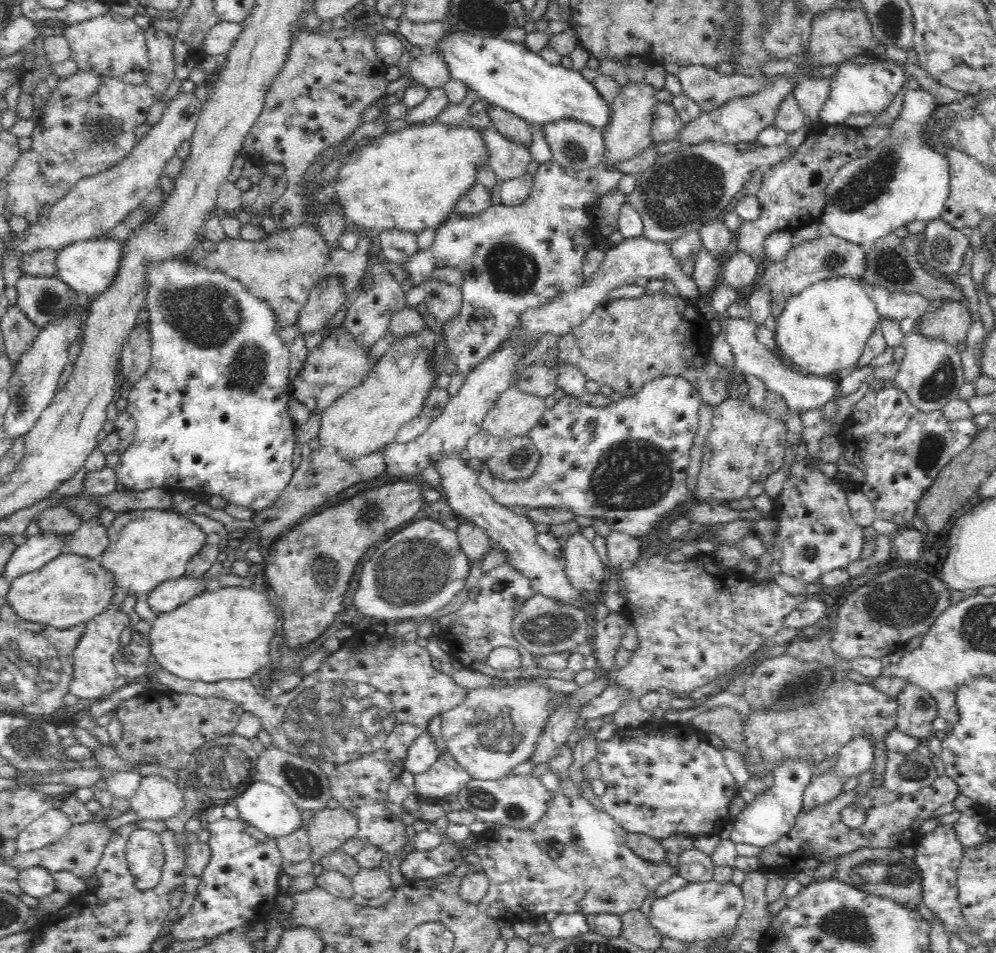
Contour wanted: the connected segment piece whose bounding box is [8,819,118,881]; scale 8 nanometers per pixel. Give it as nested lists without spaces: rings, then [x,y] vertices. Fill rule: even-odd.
[[[104,820],[89,821],[78,825],[72,825],[68,834],[58,842],[49,844],[44,848],[34,850],[28,854],[17,853],[8,864],[18,868],[40,865],[45,866],[50,872],[70,872],[72,871],[78,878],[83,881],[92,880],[99,860],[103,855],[105,846],[112,840],[112,836],[118,828],[104,824]]]

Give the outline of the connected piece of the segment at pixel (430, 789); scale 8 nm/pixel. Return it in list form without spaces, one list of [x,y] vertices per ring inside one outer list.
[[[448,747],[440,750],[440,754],[426,770],[413,775],[416,796],[421,801],[438,804],[444,802],[450,794],[458,795],[459,790],[472,779]]]

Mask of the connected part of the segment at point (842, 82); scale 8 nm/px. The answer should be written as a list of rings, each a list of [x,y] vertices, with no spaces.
[[[883,61],[864,67],[843,64],[843,68],[832,78],[833,90],[819,110],[819,121],[830,125],[845,125],[850,116],[872,118],[884,114],[896,100],[896,94],[904,88],[908,76],[892,61]]]

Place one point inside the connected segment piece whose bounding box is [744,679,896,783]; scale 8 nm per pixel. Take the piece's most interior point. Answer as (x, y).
(819, 732)

